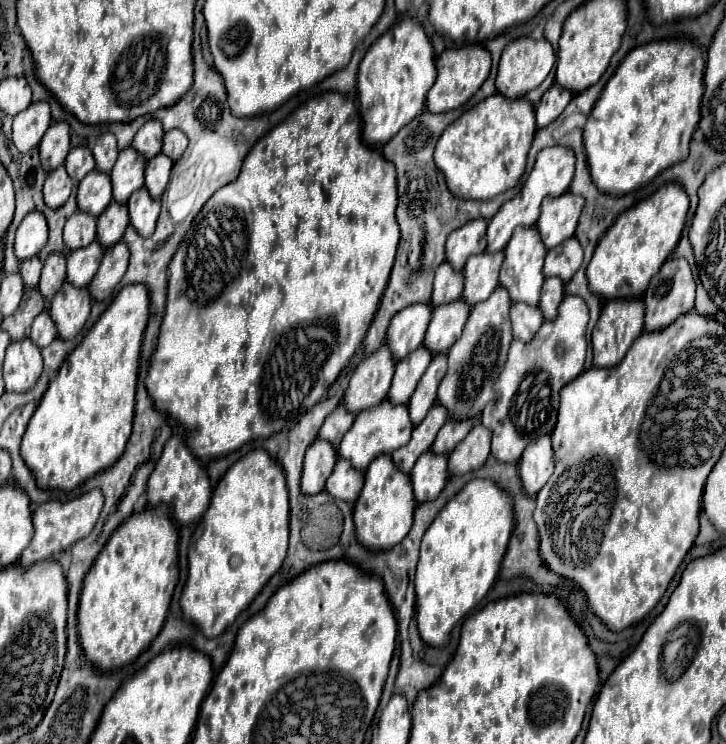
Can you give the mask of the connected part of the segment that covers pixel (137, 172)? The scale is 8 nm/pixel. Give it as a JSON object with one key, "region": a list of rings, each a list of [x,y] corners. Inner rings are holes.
{"region":[[[125,148],[119,152],[119,158],[111,170],[111,184],[113,184],[113,200],[127,202],[129,196],[139,190],[145,182],[145,164],[147,160],[137,154],[133,148]]]}

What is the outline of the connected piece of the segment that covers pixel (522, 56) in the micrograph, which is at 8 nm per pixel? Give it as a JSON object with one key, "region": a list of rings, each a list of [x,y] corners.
{"region":[[[535,38],[511,40],[505,46],[501,62],[499,62],[499,72],[497,72],[497,80],[495,80],[497,92],[507,96],[507,98],[521,98],[529,90],[537,88],[547,78],[553,64],[555,64],[555,52],[553,52],[553,46],[549,44],[549,40],[545,40],[545,38],[539,38],[539,40],[535,40]]]}

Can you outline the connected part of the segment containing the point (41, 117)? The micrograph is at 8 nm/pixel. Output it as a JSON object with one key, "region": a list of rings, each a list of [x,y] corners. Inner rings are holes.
{"region":[[[33,102],[13,118],[13,144],[19,152],[35,148],[51,124],[51,110],[47,102]]]}

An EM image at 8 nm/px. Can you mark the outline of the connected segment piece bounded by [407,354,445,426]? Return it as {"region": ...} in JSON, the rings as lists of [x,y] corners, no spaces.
{"region":[[[437,354],[437,356],[433,356],[429,368],[425,370],[423,378],[419,380],[419,386],[415,388],[415,392],[407,404],[415,426],[425,418],[429,408],[437,402],[437,386],[443,376],[445,376],[445,354]]]}

